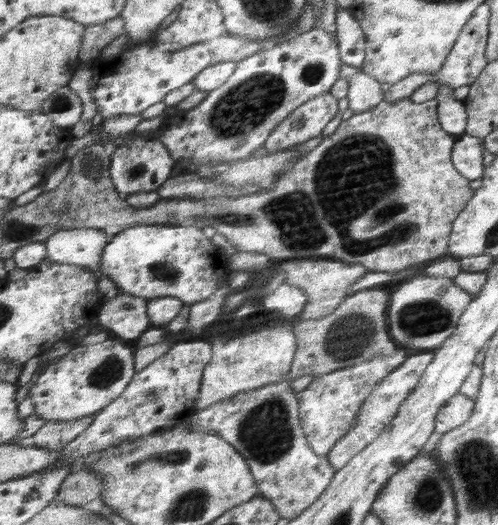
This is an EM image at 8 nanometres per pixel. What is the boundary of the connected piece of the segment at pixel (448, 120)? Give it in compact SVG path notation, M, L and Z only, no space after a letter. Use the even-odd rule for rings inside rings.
M437 84L437 86L439 86L439 92L434 99L439 103L439 123L442 129L451 135L460 137L465 133L468 125L468 111L464 102L454 98L454 89L450 89L447 85Z

